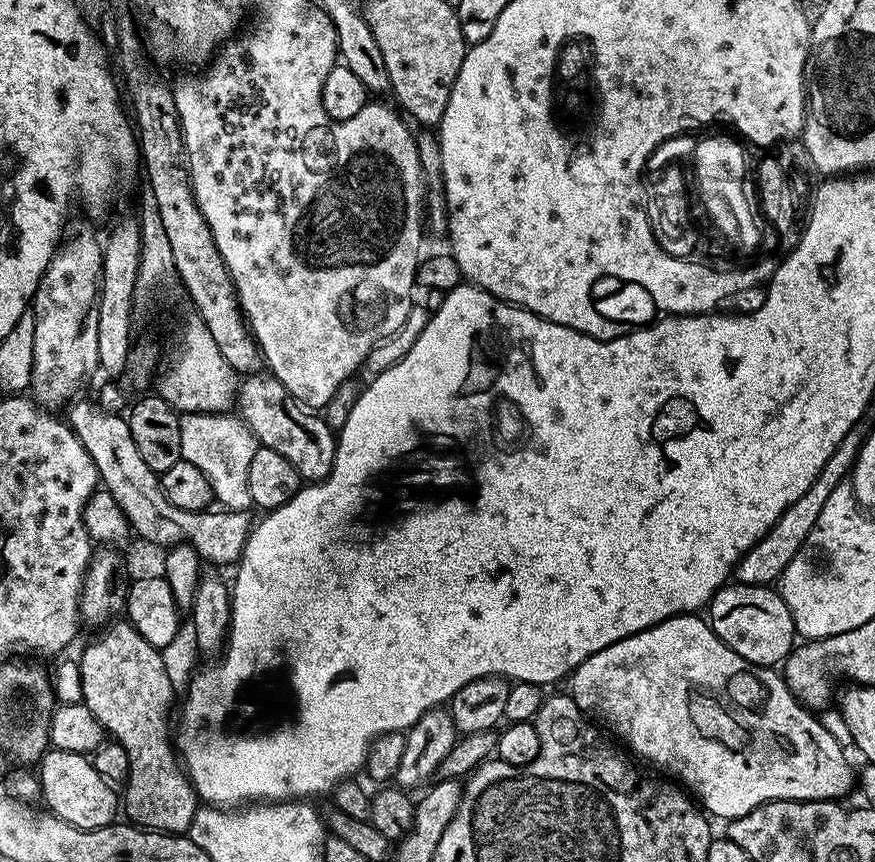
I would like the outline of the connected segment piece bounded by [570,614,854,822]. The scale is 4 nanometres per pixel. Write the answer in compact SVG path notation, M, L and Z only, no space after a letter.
M699 615L671 616L669 620L664 620L652 628L606 646L606 650L598 650L598 654L586 658L586 662L576 667L576 671L570 677L570 683L572 683L570 689L572 701L580 707L585 716L599 722L605 729L613 728L642 759L649 760L650 763L657 764L658 767L665 768L676 776L681 776L685 784L683 787L699 801L709 817L721 816L721 821L727 822L742 814L750 814L750 810L769 804L772 800L839 801L844 798L840 796L846 795L851 790L852 784L854 788L854 768L852 772L847 758L844 757L847 756L846 749L838 742L834 742L830 730L826 730L826 726L822 726L819 718L796 699L796 695L788 689L783 675L775 667L751 664L746 662L746 658L742 658L742 654L734 654L734 650L730 650L730 646L726 646L726 642L722 642L722 638L714 634L707 619Z

